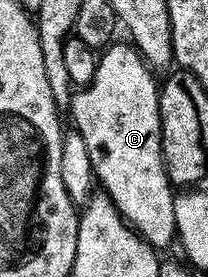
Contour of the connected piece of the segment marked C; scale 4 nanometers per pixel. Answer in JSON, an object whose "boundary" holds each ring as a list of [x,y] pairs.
{"boundary":[[[130,42],[114,44],[116,55],[102,56],[99,68],[95,70],[93,81],[86,87],[76,90],[71,99],[71,119],[75,122],[74,130],[84,139],[92,161],[92,173],[108,198],[115,203],[130,226],[139,232],[139,236],[151,247],[162,249],[176,238],[175,218],[173,217],[173,184],[167,178],[163,167],[161,149],[161,117],[159,116],[159,87],[143,56],[132,53]]]}

